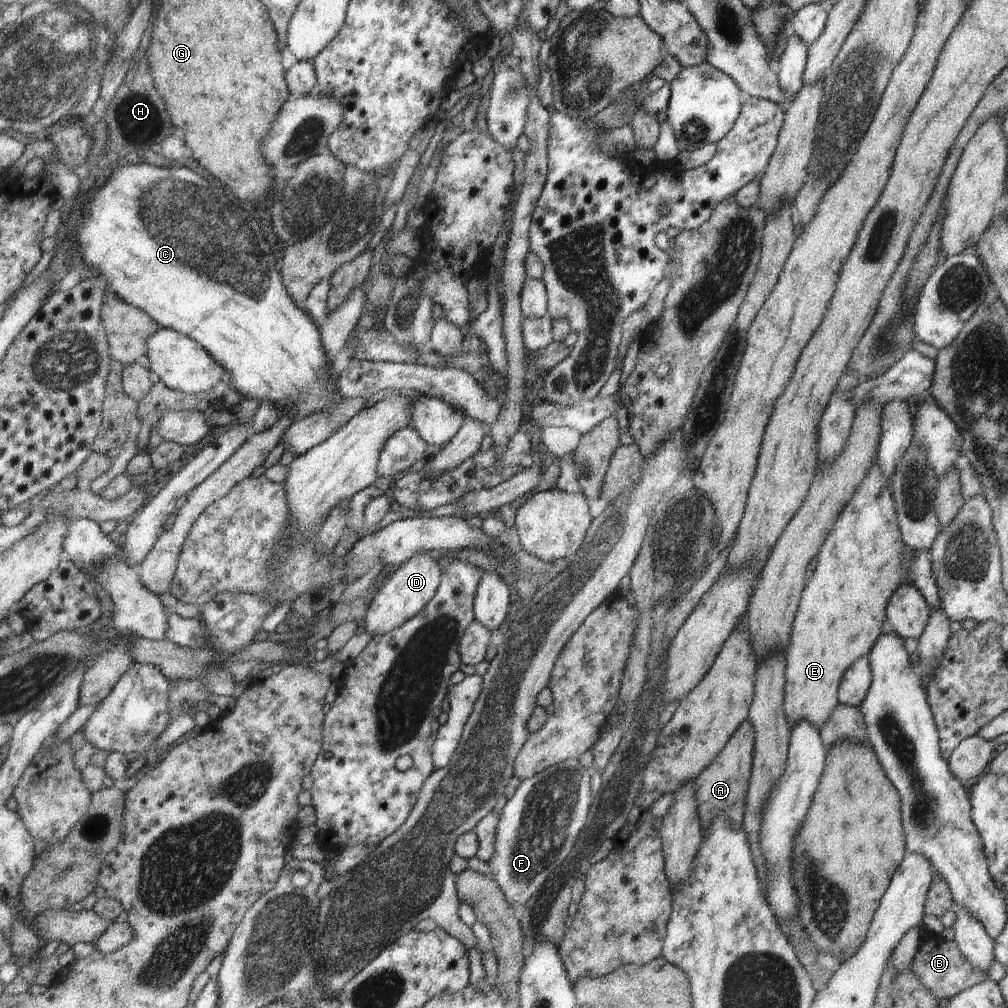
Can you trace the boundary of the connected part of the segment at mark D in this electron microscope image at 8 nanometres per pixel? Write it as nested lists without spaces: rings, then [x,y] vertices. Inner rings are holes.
[[[429,552],[415,554],[405,564],[401,564],[399,570],[391,576],[387,584],[377,592],[372,600],[367,616],[362,621],[366,632],[371,632],[374,636],[381,636],[382,634],[391,632],[391,630],[395,630],[398,626],[403,626],[411,618],[415,618],[435,598],[443,575],[444,570],[441,570],[439,560],[433,558]]]

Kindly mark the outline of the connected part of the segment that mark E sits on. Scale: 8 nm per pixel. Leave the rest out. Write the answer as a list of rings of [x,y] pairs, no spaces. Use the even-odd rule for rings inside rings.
[[[873,458],[863,480],[857,484],[851,498],[841,508],[837,520],[827,532],[815,556],[815,570],[806,580],[794,614],[789,644],[784,652],[785,684],[782,708],[789,731],[799,720],[807,720],[819,730],[821,724],[831,716],[838,703],[838,686],[843,673],[854,660],[866,656],[875,639],[883,632],[887,600],[902,580],[903,547],[890,490],[885,484],[885,476],[881,474],[876,458]]]

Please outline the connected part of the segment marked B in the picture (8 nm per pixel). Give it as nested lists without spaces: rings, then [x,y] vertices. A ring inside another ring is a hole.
[[[922,925],[916,929],[919,934],[919,944],[917,944],[917,952],[910,963],[911,974],[919,980],[919,984],[923,984],[935,996],[935,1000],[939,1001],[942,998],[951,1000],[955,994],[963,992],[965,988],[987,980],[985,974],[981,974],[979,970],[973,970],[967,964],[967,960],[961,956],[959,948],[953,941],[947,941],[940,935],[928,932]]]

